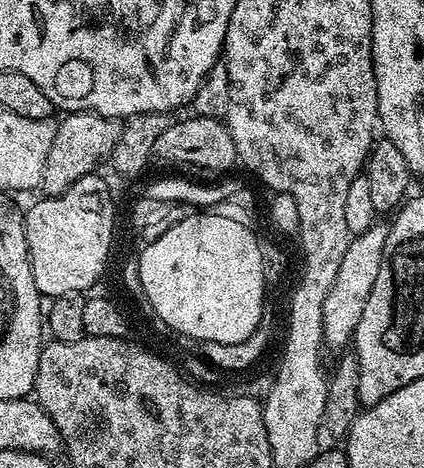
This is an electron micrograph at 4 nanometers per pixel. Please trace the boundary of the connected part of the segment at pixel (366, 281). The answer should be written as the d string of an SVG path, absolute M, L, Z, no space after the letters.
M378 221L366 233L355 236L346 249L346 257L342 257L342 265L338 265L338 275L334 277L334 285L330 285L330 293L326 293L326 301L322 305L322 329L324 342L329 348L344 347L353 342L358 321L362 321L362 309L366 309L366 297L370 297L370 289L374 289L374 281L378 281L378 269L382 269L382 253L386 245L389 224Z

